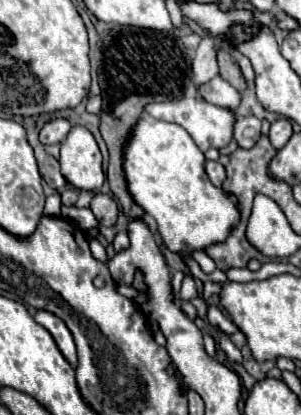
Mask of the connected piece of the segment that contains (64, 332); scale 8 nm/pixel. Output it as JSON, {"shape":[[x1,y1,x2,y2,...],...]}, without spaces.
{"shape":[[37,310,35,322,39,322,43,328,47,328,51,332,61,354,69,360,71,366,75,366,77,364,77,350,75,350,75,342,73,342,73,336,71,336,67,324,61,318,57,318,57,316,53,316,51,312,45,312,45,310]]}

